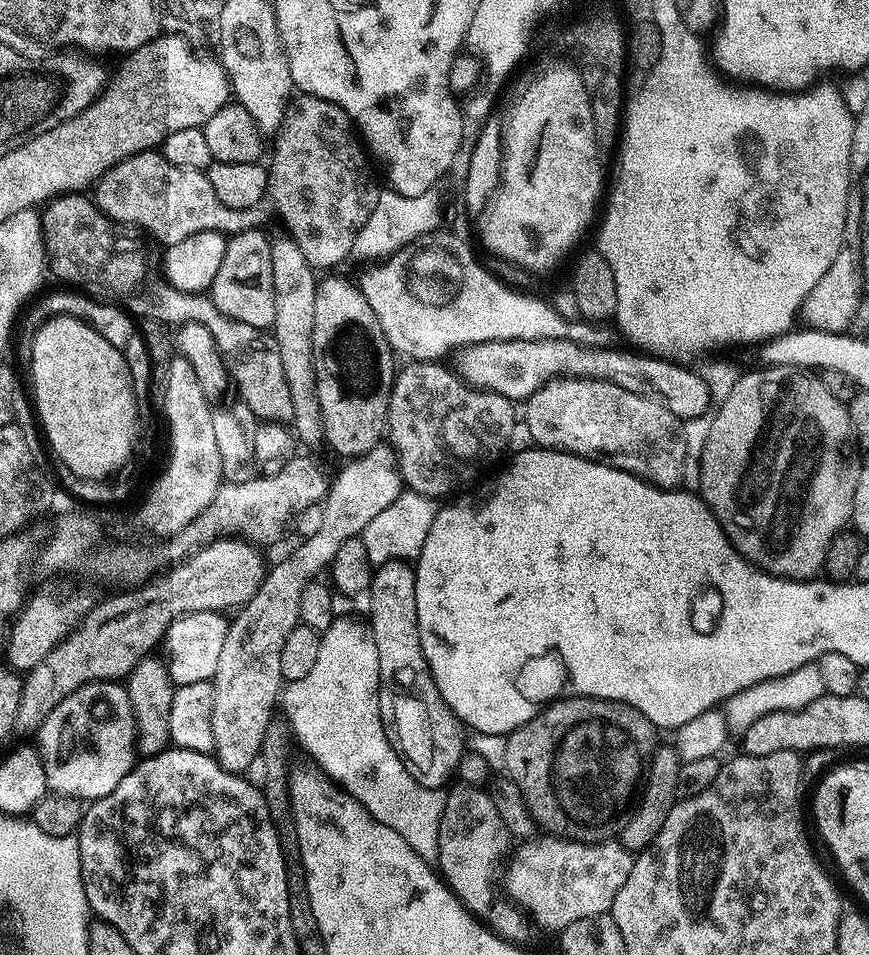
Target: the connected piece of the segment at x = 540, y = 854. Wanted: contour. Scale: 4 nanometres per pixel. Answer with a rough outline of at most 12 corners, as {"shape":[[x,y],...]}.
{"shape":[[540,834],[512,897],[546,928],[611,913],[632,869],[616,838]]}

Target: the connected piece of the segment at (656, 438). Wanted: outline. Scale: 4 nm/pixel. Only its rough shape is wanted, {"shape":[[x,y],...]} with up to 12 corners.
{"shape":[[561,374],[522,404],[531,443],[662,488],[681,425],[614,382]]}

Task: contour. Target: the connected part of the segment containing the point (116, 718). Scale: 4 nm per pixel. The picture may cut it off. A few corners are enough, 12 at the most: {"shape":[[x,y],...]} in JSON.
{"shape":[[123,683],[74,690],[42,722],[53,793],[91,802],[138,760]]}

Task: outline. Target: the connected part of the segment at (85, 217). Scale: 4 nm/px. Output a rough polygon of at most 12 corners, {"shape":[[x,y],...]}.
{"shape":[[65,192],[38,219],[49,273],[133,317],[206,326],[239,403],[291,421],[271,331],[178,290],[157,245]]}

